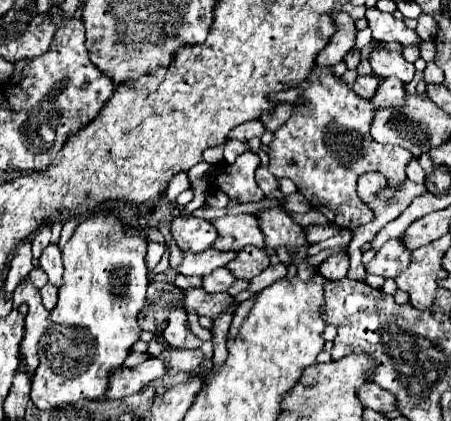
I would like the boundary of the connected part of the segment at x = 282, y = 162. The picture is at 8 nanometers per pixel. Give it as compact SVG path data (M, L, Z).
M315 65L309 79L313 83L297 97L295 113L279 131L275 131L275 139L269 145L269 171L277 179L291 179L299 193L331 223L355 231L359 225L373 219L371 207L357 195L357 179L371 171L383 173L389 187L381 191L379 197L385 197L387 191L397 191L397 187L405 183L405 167L415 159L413 153L403 147L375 143L369 133L375 111L404 104L405 89L397 77L385 77L379 91L369 101L357 97L353 89L337 79L329 69L317 69Z

